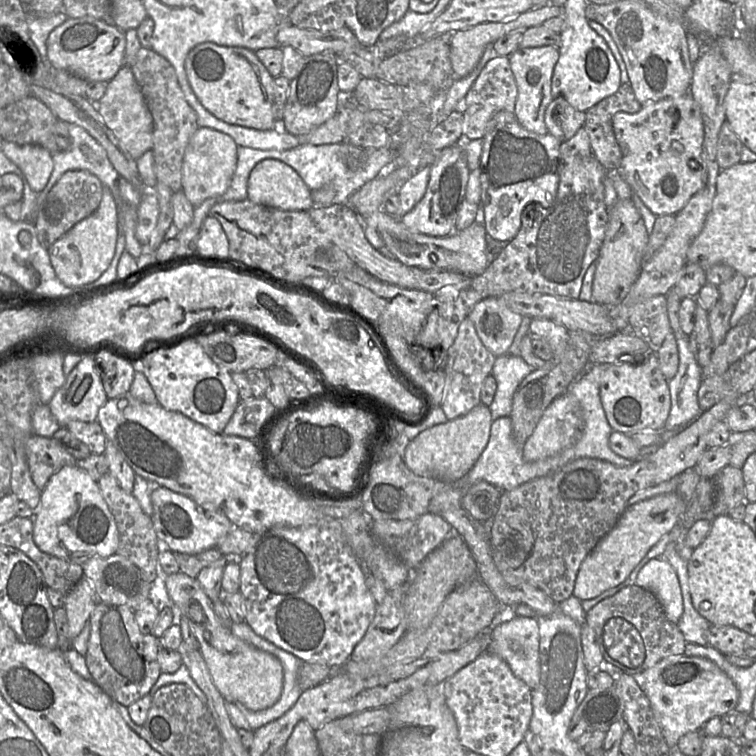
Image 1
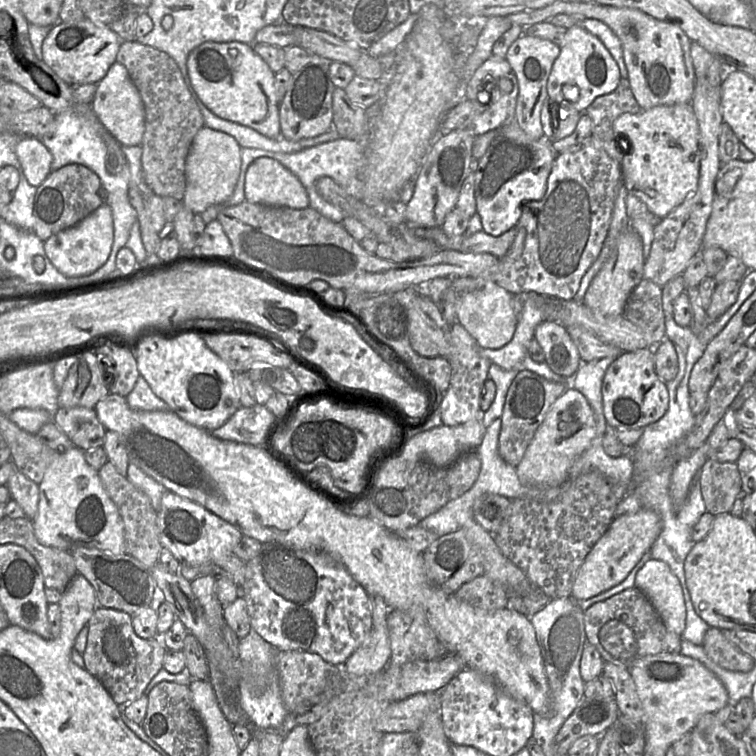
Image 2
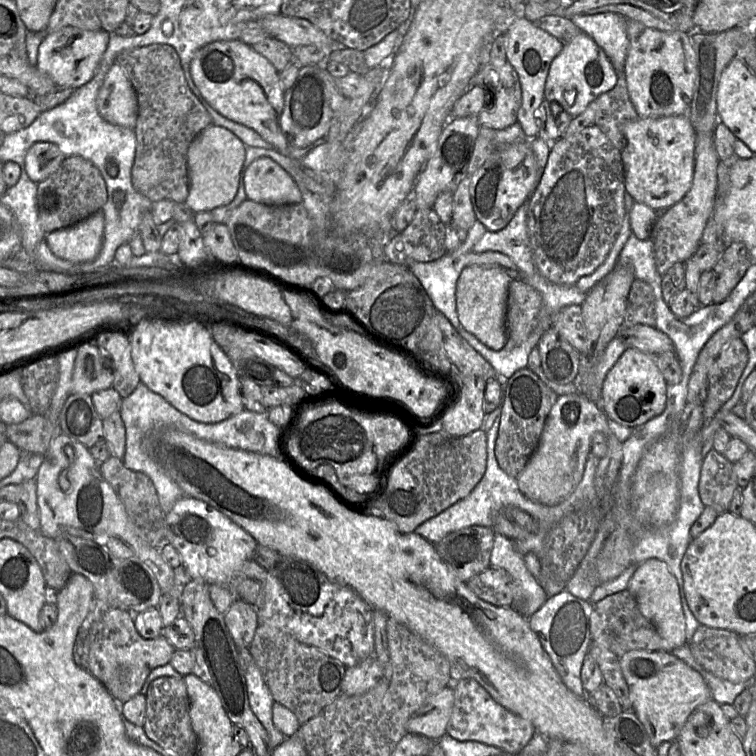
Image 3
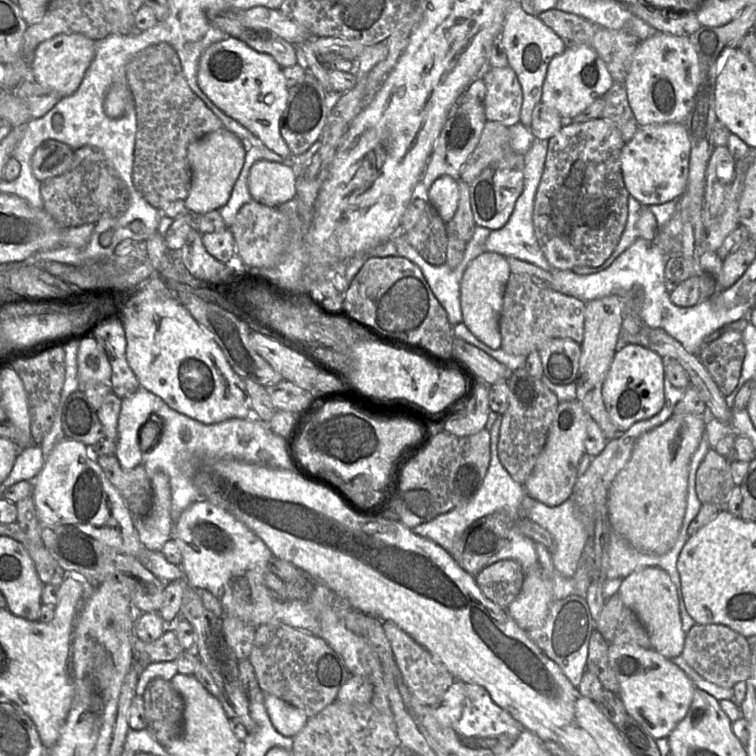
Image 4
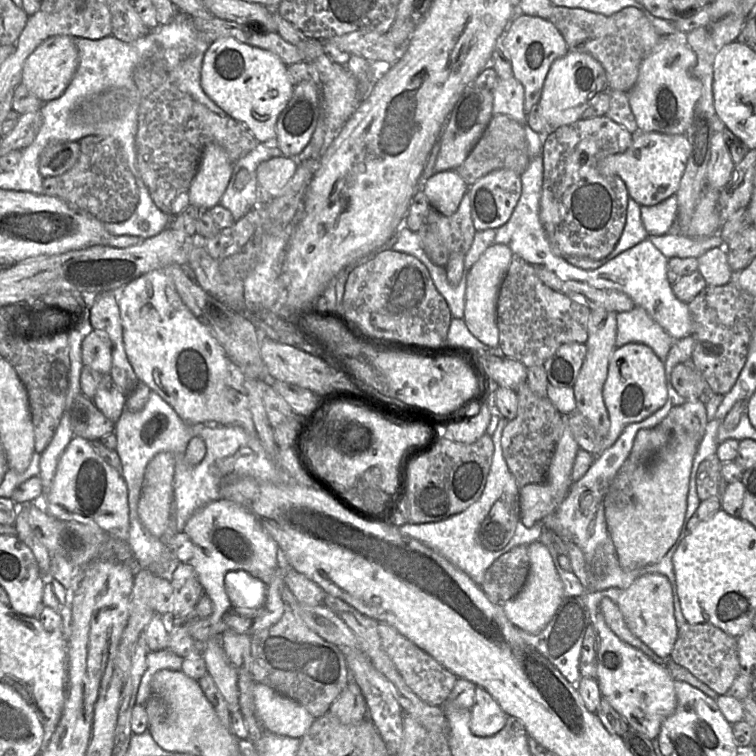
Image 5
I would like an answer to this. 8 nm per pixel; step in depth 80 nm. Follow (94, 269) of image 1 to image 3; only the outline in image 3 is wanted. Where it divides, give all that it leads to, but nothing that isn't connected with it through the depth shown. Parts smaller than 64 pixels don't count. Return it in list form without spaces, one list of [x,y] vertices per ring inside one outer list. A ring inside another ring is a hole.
[[[99,210],[72,226],[47,234],[44,241],[59,258],[76,263],[91,261],[101,250],[104,224],[104,214]]]

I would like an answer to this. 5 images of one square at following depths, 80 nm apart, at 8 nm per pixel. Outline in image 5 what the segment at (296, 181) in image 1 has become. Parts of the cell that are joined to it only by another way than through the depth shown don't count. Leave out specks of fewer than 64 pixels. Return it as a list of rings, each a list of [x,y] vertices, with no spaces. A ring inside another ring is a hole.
[[[280,156],[261,163],[257,168],[257,183],[274,198],[282,194],[297,170],[291,157]]]

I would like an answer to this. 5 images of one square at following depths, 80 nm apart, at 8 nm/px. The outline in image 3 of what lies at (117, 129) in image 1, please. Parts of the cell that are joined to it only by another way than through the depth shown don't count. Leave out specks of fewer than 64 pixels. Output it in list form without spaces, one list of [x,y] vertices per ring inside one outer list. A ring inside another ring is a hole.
[[[120,64],[109,69],[97,95],[100,116],[110,124],[135,129],[138,117],[137,93]]]

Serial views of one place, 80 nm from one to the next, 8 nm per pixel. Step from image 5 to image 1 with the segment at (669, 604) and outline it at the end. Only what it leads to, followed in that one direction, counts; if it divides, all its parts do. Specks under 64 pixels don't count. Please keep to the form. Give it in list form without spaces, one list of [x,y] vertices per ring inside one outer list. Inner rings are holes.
[[[651,559],[638,573],[635,585],[657,597],[670,621],[679,621],[683,614],[683,597],[678,576],[667,560]]]

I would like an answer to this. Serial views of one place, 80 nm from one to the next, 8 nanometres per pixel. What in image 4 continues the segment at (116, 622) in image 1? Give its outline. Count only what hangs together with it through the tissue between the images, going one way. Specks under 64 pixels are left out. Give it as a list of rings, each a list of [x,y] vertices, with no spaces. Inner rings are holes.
[[[167,629],[160,638],[148,643],[133,635],[131,646],[133,668],[138,675],[149,664],[176,660],[184,652],[173,629]]]

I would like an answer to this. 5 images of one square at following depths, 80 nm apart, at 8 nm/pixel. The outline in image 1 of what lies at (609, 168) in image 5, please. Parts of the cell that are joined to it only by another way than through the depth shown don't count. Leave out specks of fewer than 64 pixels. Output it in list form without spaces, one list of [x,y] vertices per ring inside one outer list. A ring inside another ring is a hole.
[[[690,90],[688,94],[685,95],[668,97],[642,105],[641,109],[637,113],[617,112],[612,118],[612,126],[615,138],[622,151],[622,163],[620,166],[621,176],[654,215],[675,215],[704,185],[706,179],[706,164],[702,158],[704,125],[700,109],[697,103],[694,101],[693,97],[690,95]]]

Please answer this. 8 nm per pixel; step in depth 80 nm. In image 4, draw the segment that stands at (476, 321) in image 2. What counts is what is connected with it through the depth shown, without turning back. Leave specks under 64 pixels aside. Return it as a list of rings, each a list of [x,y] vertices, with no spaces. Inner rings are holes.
[[[483,252],[465,269],[460,283],[462,322],[477,339],[492,349],[501,347],[499,319],[510,274],[507,257],[496,252]]]

